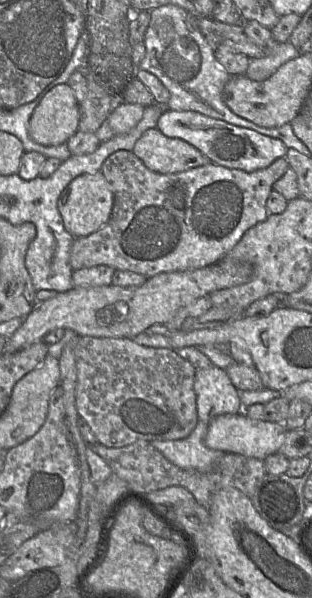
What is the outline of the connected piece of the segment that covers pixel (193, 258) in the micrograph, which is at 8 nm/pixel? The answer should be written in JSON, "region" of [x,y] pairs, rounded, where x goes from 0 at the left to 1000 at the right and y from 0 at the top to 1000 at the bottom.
{"region":[[[375,251],[340,264],[321,284],[362,323],[356,361],[311,386],[237,400],[224,420],[228,446],[237,453],[343,443],[481,465],[513,457],[609,453],[696,440],[792,385],[856,365],[865,356],[853,338],[875,308],[926,279],[917,264],[901,263],[856,281],[811,288],[670,271],[583,288],[516,291],[474,283],[423,253]]]}

